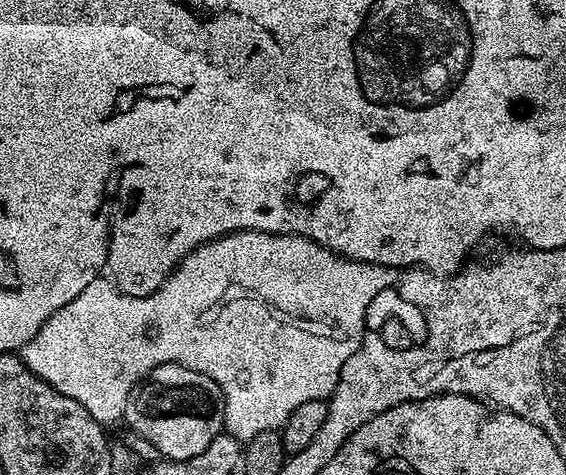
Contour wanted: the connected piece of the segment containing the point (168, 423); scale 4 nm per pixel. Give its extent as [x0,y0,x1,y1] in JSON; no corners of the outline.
[124,365,225,459]

